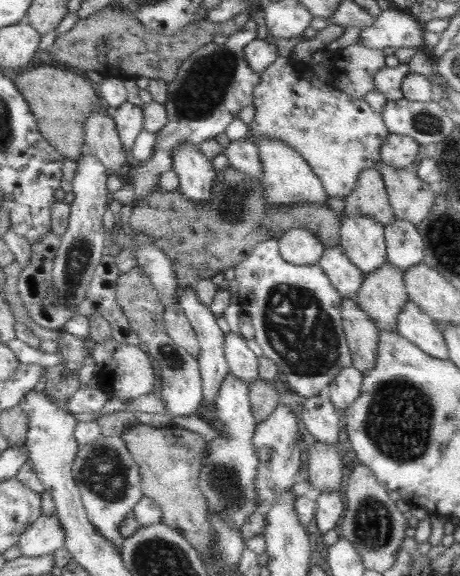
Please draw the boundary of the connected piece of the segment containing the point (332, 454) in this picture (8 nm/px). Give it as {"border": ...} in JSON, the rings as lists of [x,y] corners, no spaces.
{"border":[[[316,441],[308,449],[306,480],[313,493],[343,489],[343,470],[341,456],[336,446]]]}

